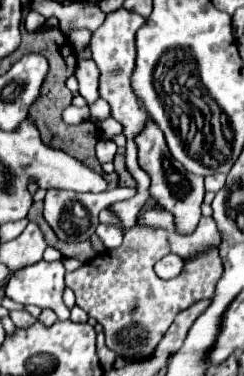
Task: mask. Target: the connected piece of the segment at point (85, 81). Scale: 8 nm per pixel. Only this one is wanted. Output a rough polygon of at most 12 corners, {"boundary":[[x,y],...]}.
{"boundary":[[78,61],[80,95],[92,105],[98,99],[98,67]]}

